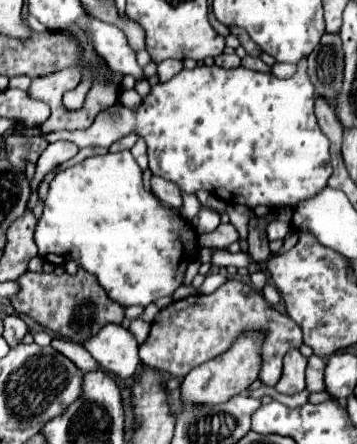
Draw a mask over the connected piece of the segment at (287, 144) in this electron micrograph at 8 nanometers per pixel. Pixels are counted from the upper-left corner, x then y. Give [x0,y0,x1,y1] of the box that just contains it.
[48,59,332,209]

